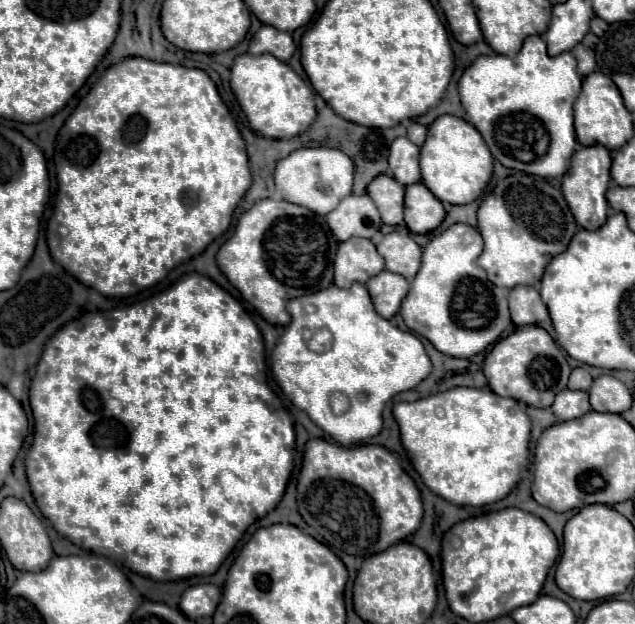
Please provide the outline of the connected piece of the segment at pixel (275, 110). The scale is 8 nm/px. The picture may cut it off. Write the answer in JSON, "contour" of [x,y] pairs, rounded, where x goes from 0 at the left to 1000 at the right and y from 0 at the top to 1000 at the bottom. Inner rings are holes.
{"contour":[[[378,87],[369,93],[365,103],[365,122],[362,122],[362,138],[394,196],[394,202],[409,212],[419,221],[460,221],[476,215],[498,189],[498,151],[488,141],[485,131],[479,131],[450,99],[438,99],[438,93],[431,93],[428,87]]]}

